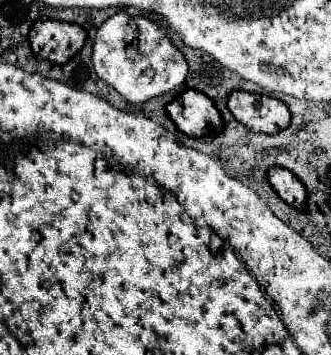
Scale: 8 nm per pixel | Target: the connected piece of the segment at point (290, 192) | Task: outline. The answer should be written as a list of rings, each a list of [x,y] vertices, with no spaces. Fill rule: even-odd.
[[[273,168],[273,170],[269,170],[269,182],[271,182],[273,190],[281,196],[281,200],[285,200],[289,206],[293,206],[297,210],[305,208],[307,190],[293,172],[289,172],[285,168]]]

